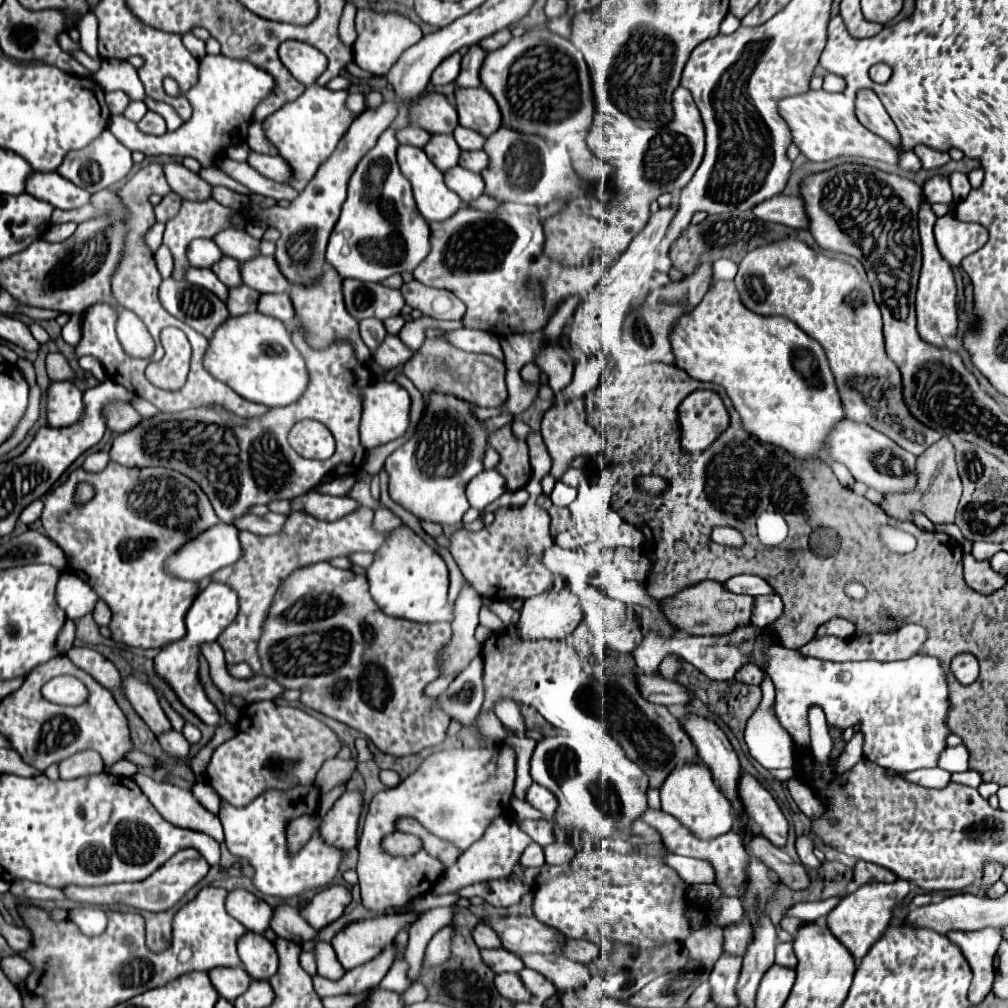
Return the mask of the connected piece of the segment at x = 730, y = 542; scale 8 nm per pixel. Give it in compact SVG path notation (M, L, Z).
M728 526L714 528L712 534L710 534L710 540L716 542L716 544L724 544L724 546L742 546L744 544L742 534L734 528L728 528Z

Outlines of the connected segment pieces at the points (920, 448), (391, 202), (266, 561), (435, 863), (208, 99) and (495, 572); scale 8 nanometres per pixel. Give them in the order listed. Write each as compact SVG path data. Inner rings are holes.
M788 238L750 250L742 258L734 282L748 310L762 316L784 316L820 342L850 420L870 424L914 456L920 456L942 438L908 414L902 402L898 366L884 352L880 308L872 298L868 280L862 280L852 264L814 252L804 242ZM872 392L880 392L880 406L874 404Z
M388 128L380 134L376 146L360 160L358 168L354 170L350 182L348 182L348 198L344 202L342 214L330 234L326 260L328 264L342 276L342 278L354 278L360 282L382 282L392 274L402 272L414 272L414 268L428 256L430 252L430 228L428 222L418 214L416 202L412 198L410 182L402 176L398 162L396 162L396 148L398 140L394 136L394 130Z
M364 470L361 474L362 478L356 481L348 494L363 505L360 506L360 510L356 510L356 514L348 514L334 522L324 522L300 512L300 514L290 514L284 528L278 534L256 536L252 532L240 532L240 546L244 550L240 560L210 576L212 582L224 582L226 586L232 586L240 598L238 616L216 640L226 654L226 662L230 664L248 662L248 666L252 666L252 672L260 674L256 644L262 634L262 624L266 620L268 606L278 590L278 584L286 576L290 576L296 568L308 566L314 562L326 562L336 556L348 556L352 552L376 552L380 548L380 544L386 538L386 532L382 534L372 530L372 510L370 510L370 508L376 510L380 504L373 499L370 492L372 475Z
M500 744L434 752L396 788L378 792L370 802L358 844L360 858L356 872L364 908L374 916L384 916L392 908L402 910L416 896L428 892L444 872L444 864L438 858L432 858L424 848L408 858L392 856L382 848L382 840L396 832L396 818L416 818L430 834L452 842L460 852L464 852L484 836L484 830L494 822L494 818L510 816L514 778L516 752L510 744Z
M222 54L218 56L204 56L200 60L200 82L186 92L186 98L190 100L190 104L194 106L194 114L192 118L182 126L178 128L176 132L168 132L164 136L146 136L146 144L140 144L140 152L144 152L146 156L158 156L158 154L168 154L168 156L192 156L196 158L202 166L210 168L216 164L216 154L222 154L228 146L232 144L240 144L244 138L246 138L246 130L252 122L252 112L254 108L258 106L258 102L268 96L274 88L274 78L252 66L250 62L244 62L244 60L232 60L232 58L226 58Z
M526 502L518 508L500 508L496 510L496 518L490 526L484 526L478 532L468 532L464 528L456 530L450 552L464 578L476 588L480 596L490 600L524 600L556 584L556 576L546 566L542 566L540 560L540 554L554 544L548 528L550 516L536 502Z

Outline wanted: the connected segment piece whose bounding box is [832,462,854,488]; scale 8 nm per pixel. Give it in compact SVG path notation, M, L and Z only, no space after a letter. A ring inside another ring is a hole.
M832 462L832 470L834 470L834 474L836 474L836 478L844 484L844 486L848 486L848 488L852 488L852 484L854 484L854 478L852 478L852 474L842 466L842 464L836 464L836 462Z

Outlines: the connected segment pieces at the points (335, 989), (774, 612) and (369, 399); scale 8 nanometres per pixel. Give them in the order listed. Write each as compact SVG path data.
M392 942L392 946L388 946L388 950L384 950L384 954L380 954L380 958L372 958L372 962L368 962L368 966L358 966L356 970L348 970L344 974L344 978L338 982L330 982L328 978L314 976L314 988L316 988L316 992L320 992L320 996L360 994L360 992L380 984L380 980L386 976L386 972L394 964L396 956L398 956L398 948Z
M776 594L768 596L756 596L754 608L752 608L752 624L758 628L766 628L770 622L774 622L782 614L782 602Z
M370 382L362 396L360 440L366 448L376 448L390 440L400 438L410 424L410 396L398 382Z

